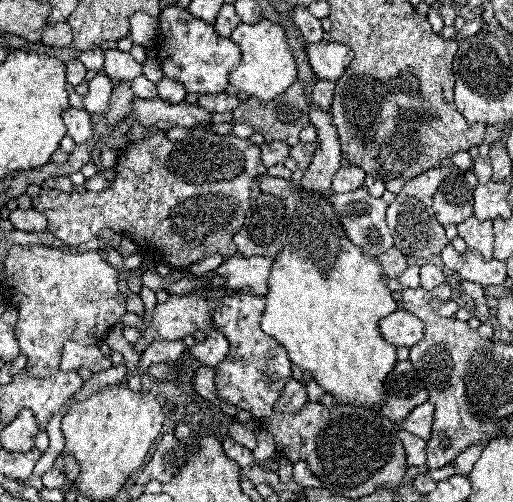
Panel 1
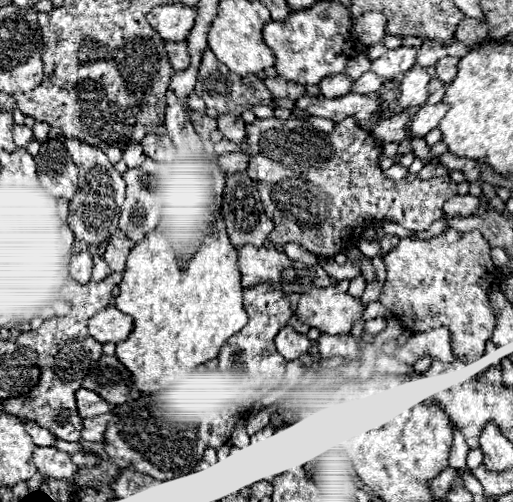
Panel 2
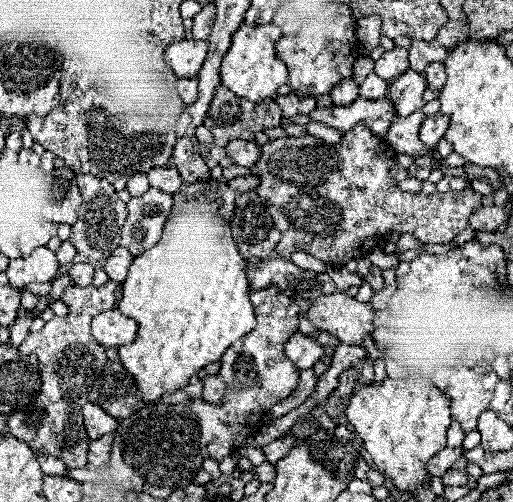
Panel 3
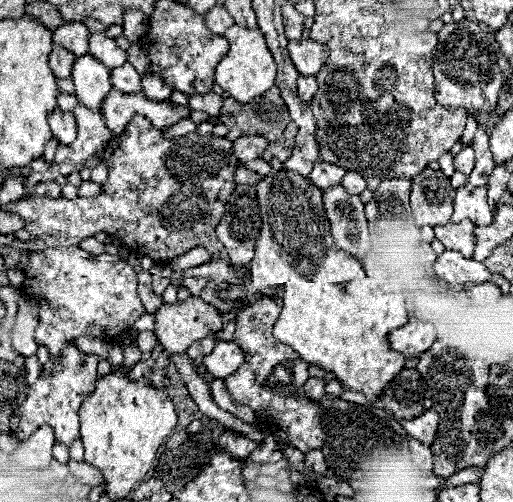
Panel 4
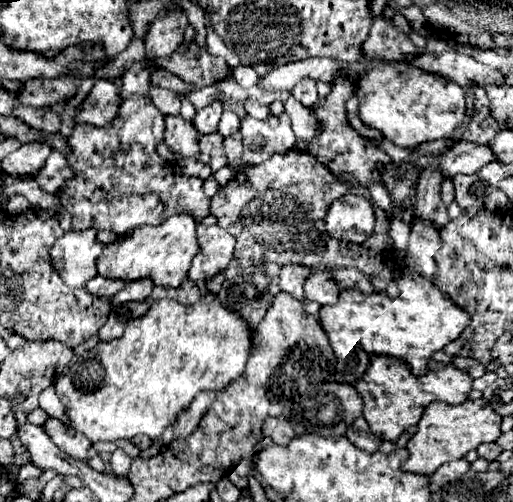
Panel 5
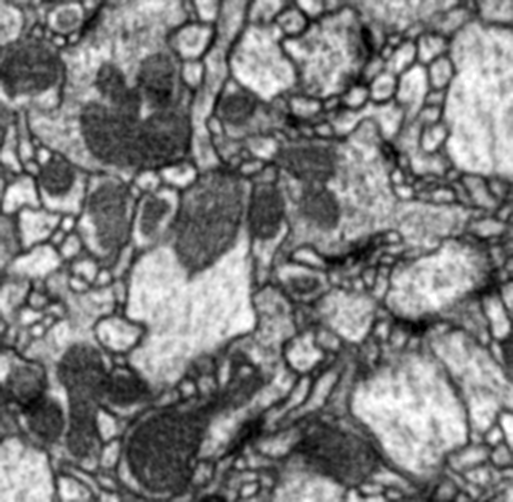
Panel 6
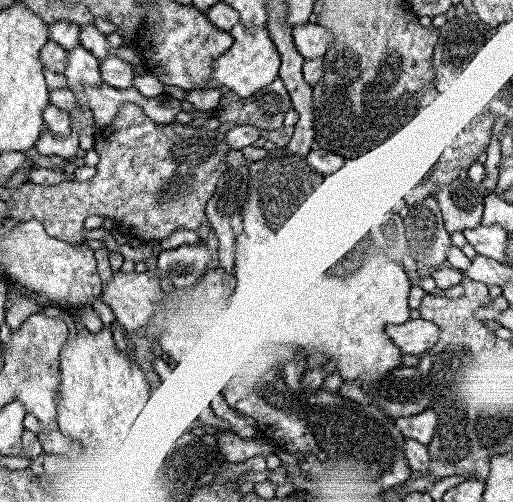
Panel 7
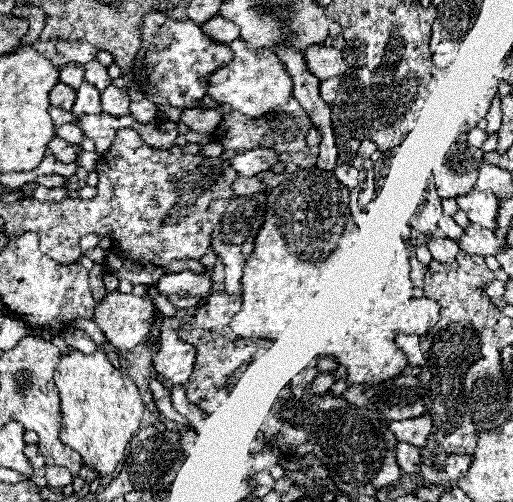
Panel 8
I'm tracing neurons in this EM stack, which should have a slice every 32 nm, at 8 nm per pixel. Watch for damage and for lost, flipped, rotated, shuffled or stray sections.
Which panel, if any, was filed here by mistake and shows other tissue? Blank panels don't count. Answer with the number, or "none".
5

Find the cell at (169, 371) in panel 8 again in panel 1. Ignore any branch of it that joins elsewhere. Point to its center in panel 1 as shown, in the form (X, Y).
(215, 349)

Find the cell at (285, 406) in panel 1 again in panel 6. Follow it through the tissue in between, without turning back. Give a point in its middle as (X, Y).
(206, 386)

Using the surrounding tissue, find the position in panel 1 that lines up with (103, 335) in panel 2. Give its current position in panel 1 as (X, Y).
(407, 338)

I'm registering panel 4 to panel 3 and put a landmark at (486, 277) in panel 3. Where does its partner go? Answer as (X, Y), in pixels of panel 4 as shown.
(42, 280)

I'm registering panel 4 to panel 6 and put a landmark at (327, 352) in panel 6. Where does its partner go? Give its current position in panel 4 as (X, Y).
(199, 360)

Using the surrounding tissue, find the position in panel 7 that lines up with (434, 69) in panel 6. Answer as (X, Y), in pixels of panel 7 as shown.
(59, 54)

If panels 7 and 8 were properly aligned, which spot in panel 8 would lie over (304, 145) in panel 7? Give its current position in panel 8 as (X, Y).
(330, 164)

